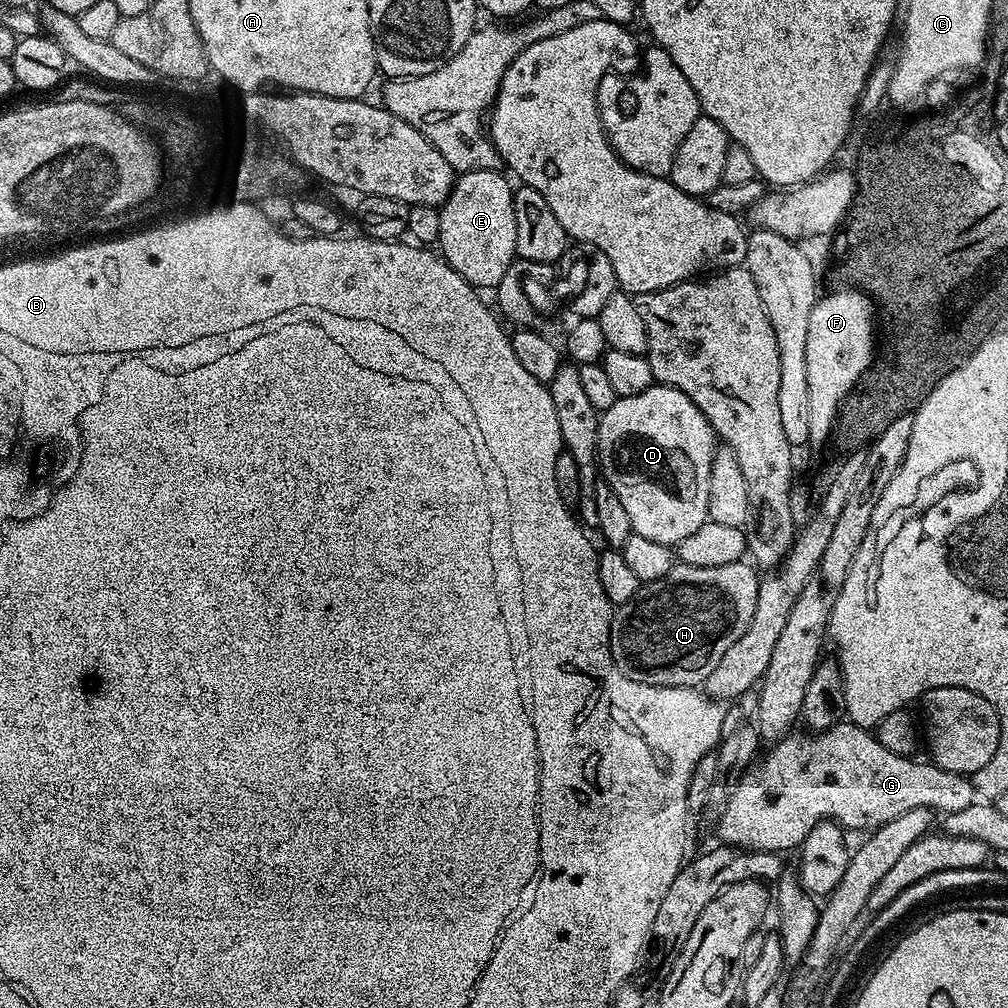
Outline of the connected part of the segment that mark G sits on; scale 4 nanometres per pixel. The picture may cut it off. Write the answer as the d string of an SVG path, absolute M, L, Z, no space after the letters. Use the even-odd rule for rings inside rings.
M841 722L824 732L804 735L808 736L783 736L744 772L737 787L729 794L720 820L714 825L721 845L749 852L785 854L791 848L792 851L799 849L806 834L814 830L819 820L834 820L845 830L875 830L898 818L898 814L906 814L906 810L931 808L933 813L947 814L977 803L978 789L969 777L942 770L931 762L923 764L917 758L894 754L886 750L886 746L882 746L869 729L859 728L857 724Z

